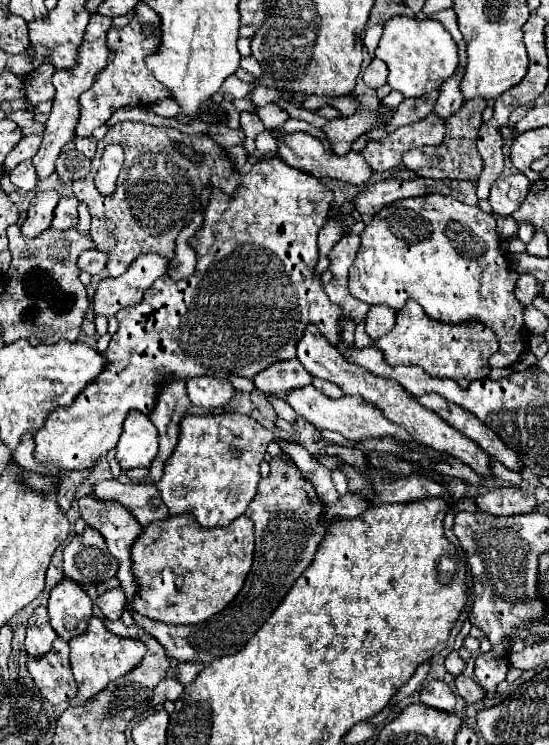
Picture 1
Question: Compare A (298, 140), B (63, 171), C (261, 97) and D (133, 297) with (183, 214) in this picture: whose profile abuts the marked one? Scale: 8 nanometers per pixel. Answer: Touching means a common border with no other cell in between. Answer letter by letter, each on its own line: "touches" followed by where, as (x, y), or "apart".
A: apart
B: touches (84, 176)
C: apart
D: touches (135, 260)

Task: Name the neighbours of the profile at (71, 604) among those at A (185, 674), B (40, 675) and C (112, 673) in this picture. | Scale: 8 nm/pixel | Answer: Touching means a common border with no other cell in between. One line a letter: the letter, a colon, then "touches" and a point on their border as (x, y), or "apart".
A: apart
B: touches (63, 637)
C: touches (84, 630)

